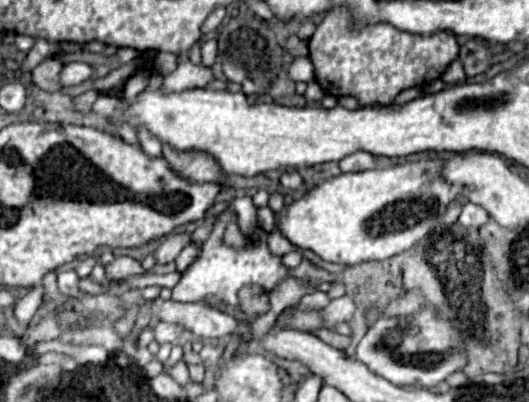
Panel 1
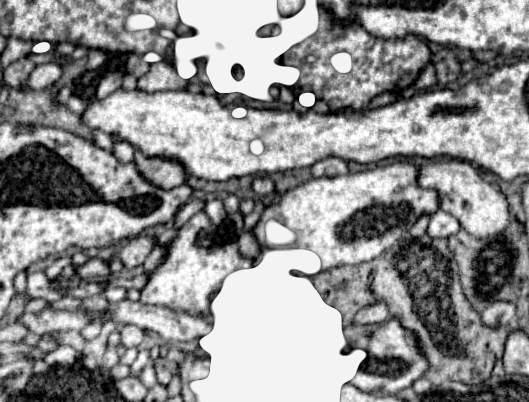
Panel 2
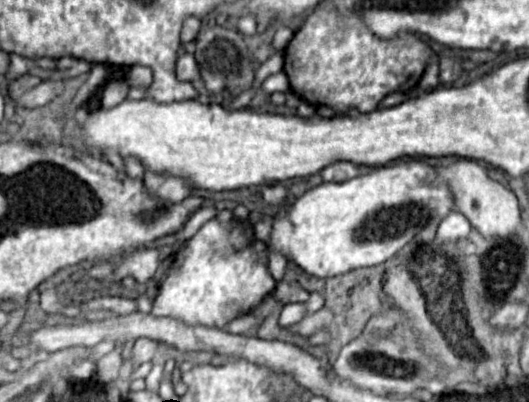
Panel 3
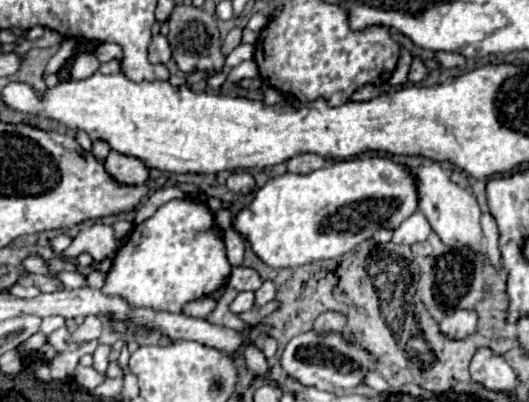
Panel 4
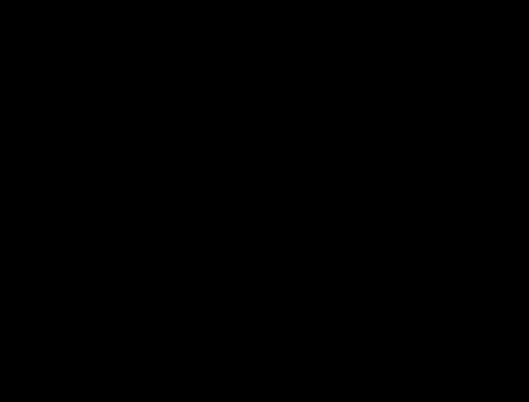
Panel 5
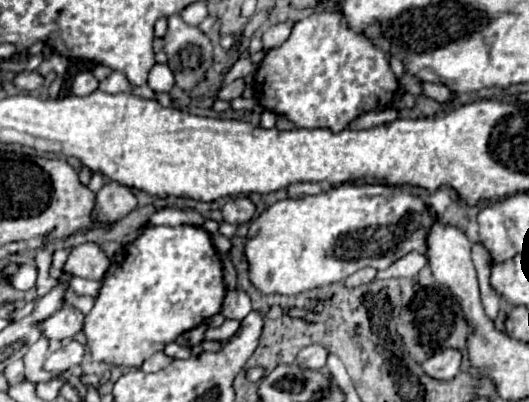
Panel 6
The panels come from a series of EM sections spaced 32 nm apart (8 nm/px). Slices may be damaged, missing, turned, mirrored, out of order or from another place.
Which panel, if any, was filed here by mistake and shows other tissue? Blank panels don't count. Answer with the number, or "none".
none

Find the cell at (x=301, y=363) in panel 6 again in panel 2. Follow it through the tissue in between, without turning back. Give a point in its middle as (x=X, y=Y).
(x=376, y=315)

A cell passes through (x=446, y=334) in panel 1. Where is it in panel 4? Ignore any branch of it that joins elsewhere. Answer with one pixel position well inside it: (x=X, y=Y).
(x=324, y=362)

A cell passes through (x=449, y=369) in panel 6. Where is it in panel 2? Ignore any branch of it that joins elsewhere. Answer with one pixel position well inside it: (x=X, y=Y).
(x=501, y=313)

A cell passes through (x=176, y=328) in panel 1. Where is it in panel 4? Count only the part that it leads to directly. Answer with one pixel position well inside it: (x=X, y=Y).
(x=91, y=327)

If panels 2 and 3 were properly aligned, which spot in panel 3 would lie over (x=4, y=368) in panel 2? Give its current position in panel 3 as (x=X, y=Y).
(x=20, y=385)

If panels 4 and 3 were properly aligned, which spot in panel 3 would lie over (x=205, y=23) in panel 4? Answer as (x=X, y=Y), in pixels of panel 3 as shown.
(x=231, y=39)

